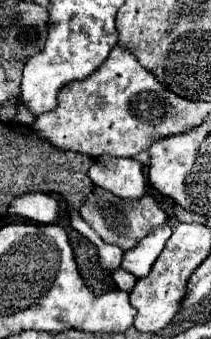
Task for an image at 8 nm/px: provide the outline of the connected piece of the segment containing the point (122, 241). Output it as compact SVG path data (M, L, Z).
M94 188L86 204L80 208L80 216L98 232L106 244L116 244L124 252L132 250L144 236L148 236L150 230L162 226L168 220L166 212L156 204L152 196L144 196L140 200L120 200L102 188Z

